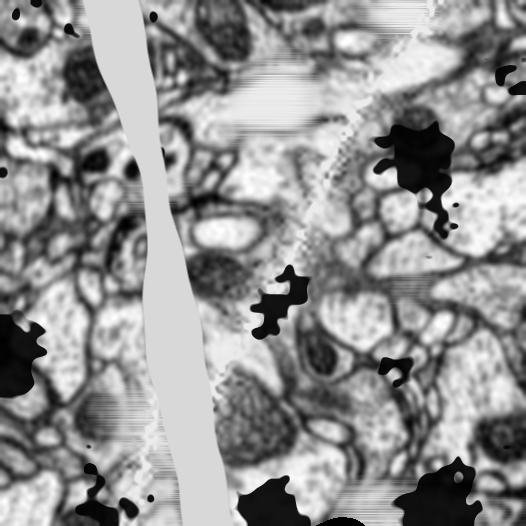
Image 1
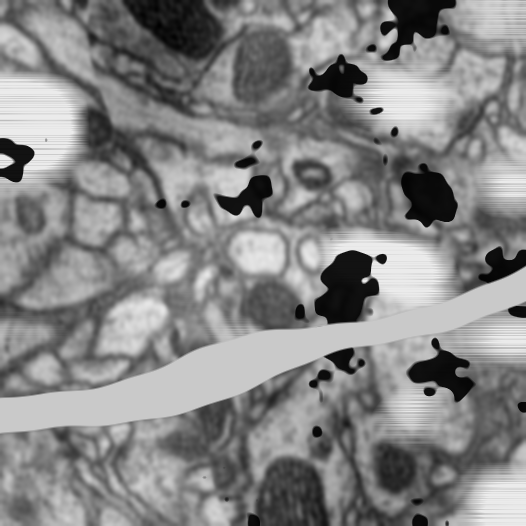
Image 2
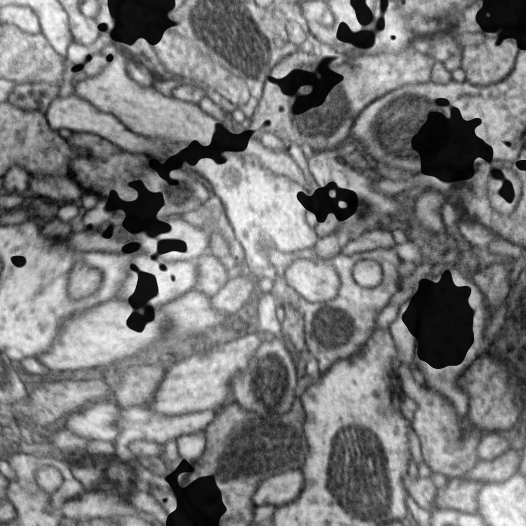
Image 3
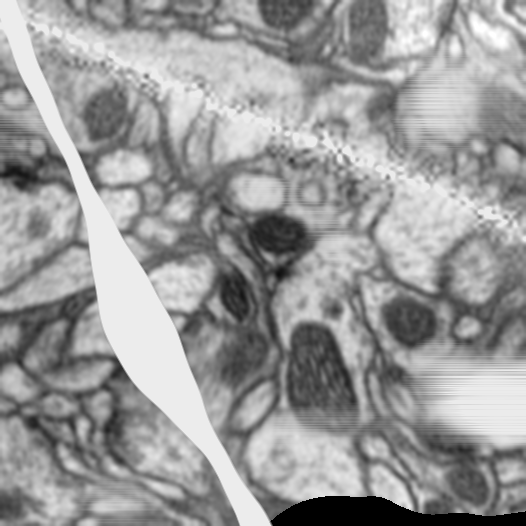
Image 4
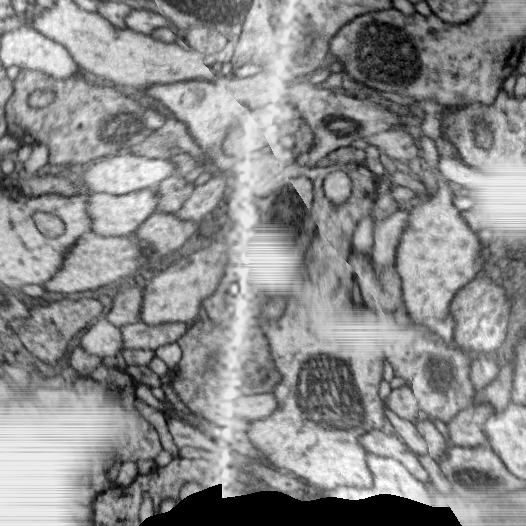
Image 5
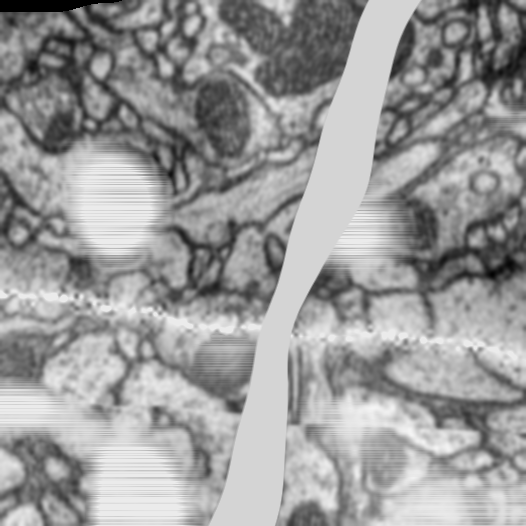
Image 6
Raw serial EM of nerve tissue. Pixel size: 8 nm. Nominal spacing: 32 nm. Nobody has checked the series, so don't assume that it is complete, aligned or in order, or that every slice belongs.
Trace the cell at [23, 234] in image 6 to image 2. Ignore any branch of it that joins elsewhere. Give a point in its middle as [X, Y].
[474, 151]

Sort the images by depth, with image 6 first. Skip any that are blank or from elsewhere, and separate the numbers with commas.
6, 1, 4, 2, 5, 3

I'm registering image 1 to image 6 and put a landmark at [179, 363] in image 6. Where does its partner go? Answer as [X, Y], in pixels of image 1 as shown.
[135, 287]

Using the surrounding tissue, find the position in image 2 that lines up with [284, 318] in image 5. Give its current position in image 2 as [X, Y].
[261, 419]

